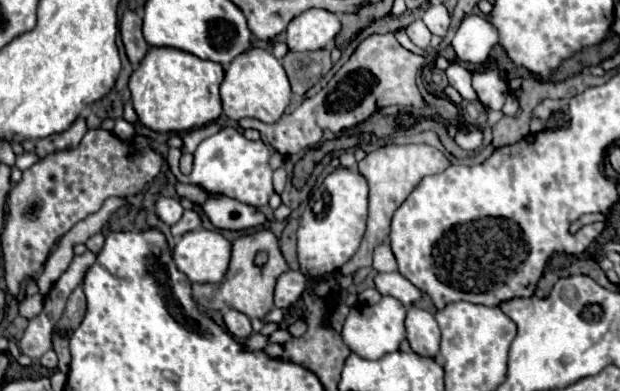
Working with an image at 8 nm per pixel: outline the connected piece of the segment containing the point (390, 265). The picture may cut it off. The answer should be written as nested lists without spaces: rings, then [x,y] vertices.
[[[379,244],[373,250],[373,268],[377,272],[395,272],[397,270],[397,262],[395,262],[395,256],[393,256],[389,244]]]

